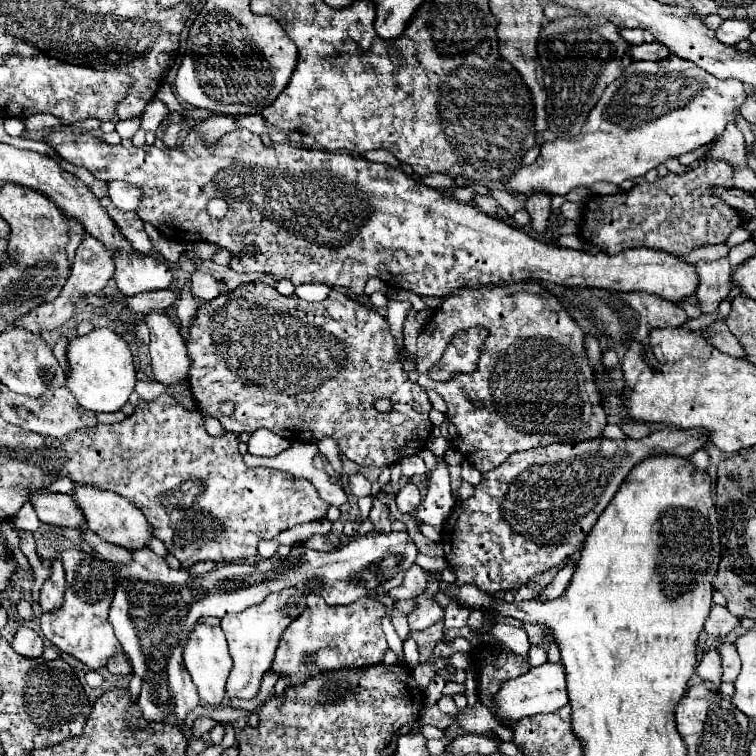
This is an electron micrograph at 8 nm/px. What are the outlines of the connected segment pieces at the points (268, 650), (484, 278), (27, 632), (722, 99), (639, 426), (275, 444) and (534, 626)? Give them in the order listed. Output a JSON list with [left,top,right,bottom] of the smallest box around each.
[[221,587,305,699],[45,129,697,301],[11,625,45,657],[503,61,745,196],[621,421,651,439],[247,429,291,457],[521,623,561,663]]

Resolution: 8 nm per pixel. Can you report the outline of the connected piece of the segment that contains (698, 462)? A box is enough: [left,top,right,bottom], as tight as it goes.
[689,449,709,469]

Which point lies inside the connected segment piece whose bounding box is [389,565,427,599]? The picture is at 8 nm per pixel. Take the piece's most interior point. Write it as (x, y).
(414, 582)

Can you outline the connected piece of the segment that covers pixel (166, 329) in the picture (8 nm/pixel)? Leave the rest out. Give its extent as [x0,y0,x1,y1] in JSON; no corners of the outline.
[143,309,189,383]

